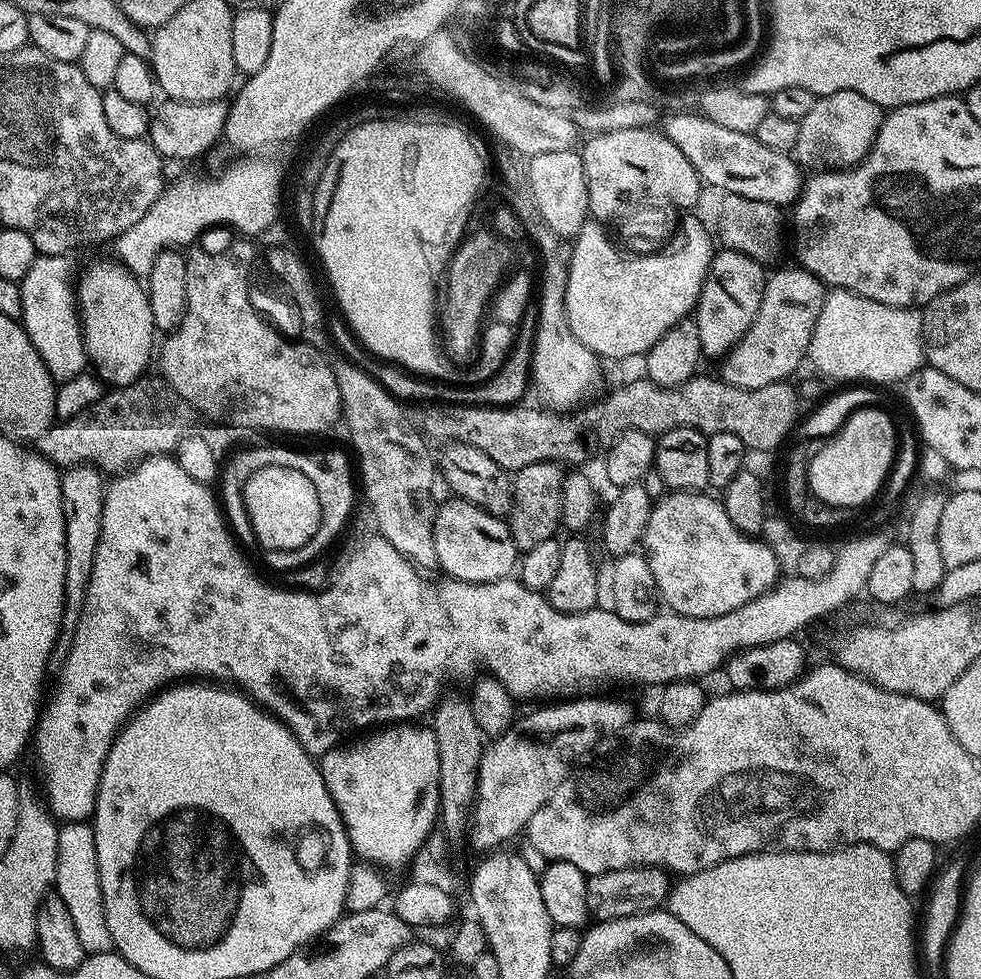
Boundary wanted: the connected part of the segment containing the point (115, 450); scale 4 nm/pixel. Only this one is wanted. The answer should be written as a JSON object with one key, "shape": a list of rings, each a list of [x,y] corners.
{"shape":[[[141,378],[121,388],[113,387],[105,391],[100,400],[82,410],[77,416],[53,423],[52,428],[46,430],[46,434],[42,434],[35,440],[35,451],[46,457],[60,470],[80,465],[92,465],[104,474],[127,472],[128,469],[145,460],[147,456],[167,456],[175,453],[176,447],[182,443],[185,436],[189,435],[191,428],[188,427],[192,424],[194,409],[163,378],[148,379]]]}

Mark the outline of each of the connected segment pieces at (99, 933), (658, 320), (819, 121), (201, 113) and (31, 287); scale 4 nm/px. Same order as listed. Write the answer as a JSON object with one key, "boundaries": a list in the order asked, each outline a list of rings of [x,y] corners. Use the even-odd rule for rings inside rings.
{"boundaries":[[[[68,822],[58,834],[58,866],[54,890],[70,910],[78,942],[86,954],[106,952],[113,947],[110,926],[106,926],[106,910],[102,898],[102,882],[98,874],[98,854],[94,846],[94,830],[88,822]]],[[[696,214],[685,215],[688,217],[679,221],[674,235],[667,241],[669,244],[661,252],[652,250],[647,254],[629,254],[624,250],[619,252],[608,241],[609,233],[605,225],[591,218],[584,221],[571,241],[572,254],[567,257],[569,278],[566,282],[565,308],[574,337],[594,355],[604,360],[624,360],[627,356],[643,357],[654,346],[654,342],[658,342],[666,330],[670,330],[670,326],[693,315],[704,279],[712,265],[714,236],[710,228],[708,233],[707,226],[692,215]]],[[[854,90],[819,97],[810,114],[800,120],[795,159],[808,170],[843,170],[859,164],[872,148],[881,119],[882,109]]],[[[161,99],[151,109],[146,139],[165,161],[196,160],[199,156],[206,155],[216,143],[218,145],[221,143],[224,127],[229,120],[228,110],[229,105],[224,100],[186,102]]],[[[41,256],[26,270],[26,274],[18,282],[22,294],[22,314],[20,320],[24,333],[30,338],[34,350],[42,358],[46,370],[50,370],[53,380],[63,382],[83,373],[89,367],[88,351],[84,349],[84,328],[80,324],[80,310],[76,302],[74,272],[68,256]]]]}

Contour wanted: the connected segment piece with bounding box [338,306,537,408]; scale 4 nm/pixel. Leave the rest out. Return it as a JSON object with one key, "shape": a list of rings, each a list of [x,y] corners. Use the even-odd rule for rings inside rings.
{"shape":[[[529,306],[518,325],[518,331],[511,341],[505,360],[501,368],[492,377],[480,383],[447,383],[438,379],[425,378],[419,374],[413,374],[407,368],[391,362],[381,362],[373,356],[351,331],[345,330],[340,336],[339,355],[348,360],[355,367],[376,379],[390,395],[395,396],[401,402],[407,400],[432,400],[428,402],[447,402],[449,405],[462,404],[465,406],[487,406],[490,408],[511,408],[519,405],[524,395],[530,392],[532,378],[532,350],[535,346],[537,323],[537,309]]]}

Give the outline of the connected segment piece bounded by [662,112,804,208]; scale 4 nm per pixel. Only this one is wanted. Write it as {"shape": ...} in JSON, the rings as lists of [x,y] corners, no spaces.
{"shape":[[[698,112],[672,115],[662,125],[662,131],[690,160],[690,164],[694,166],[701,181],[705,185],[710,184],[712,187],[720,189],[720,192],[740,195],[744,198],[751,198],[751,200],[760,200],[760,202],[768,202],[786,208],[795,203],[800,190],[803,188],[804,176],[797,161],[787,153],[772,151],[768,146],[763,146],[753,133],[742,133],[726,128]]]}

